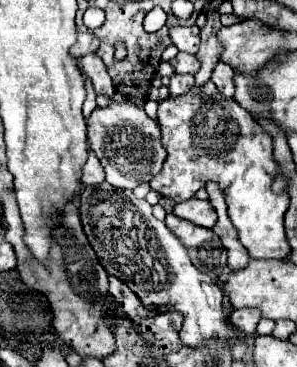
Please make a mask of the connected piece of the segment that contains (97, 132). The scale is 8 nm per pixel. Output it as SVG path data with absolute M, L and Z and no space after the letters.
M112 103L108 107L96 107L88 123L88 139L92 151L98 155L102 167L106 169L106 181L114 187L134 189L140 183L148 183L160 173L166 159L166 149L160 141L160 127L154 119L138 109L134 103Z

